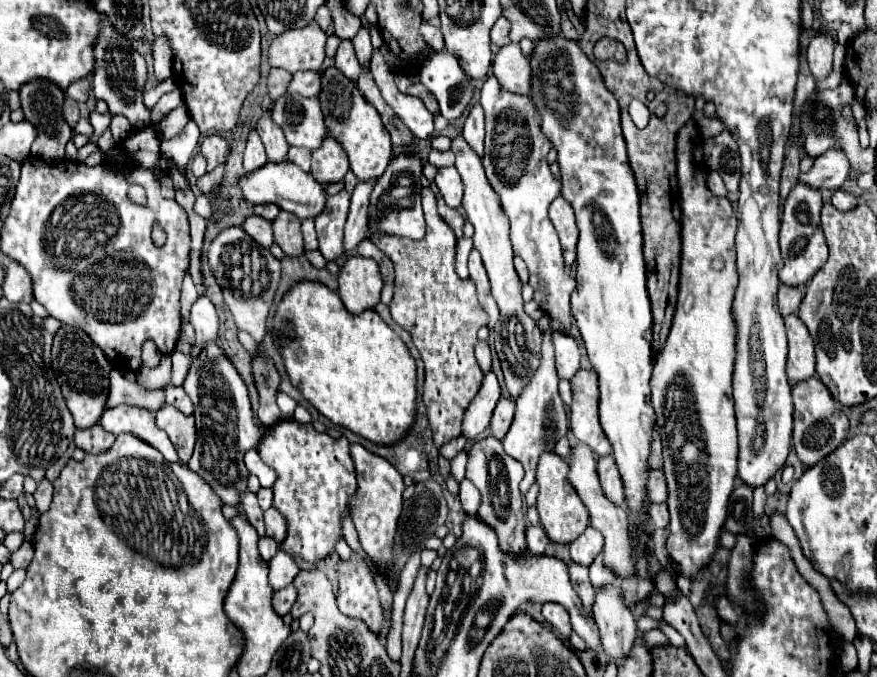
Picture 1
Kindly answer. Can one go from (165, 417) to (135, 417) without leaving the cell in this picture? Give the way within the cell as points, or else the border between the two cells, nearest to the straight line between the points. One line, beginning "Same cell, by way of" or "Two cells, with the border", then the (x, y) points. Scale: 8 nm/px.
Two cells, with the border (155, 412), (156, 425), (162, 431), (166, 431), (170, 441), (174, 444), (175, 450), (178, 452), (179, 458), (186, 465)

